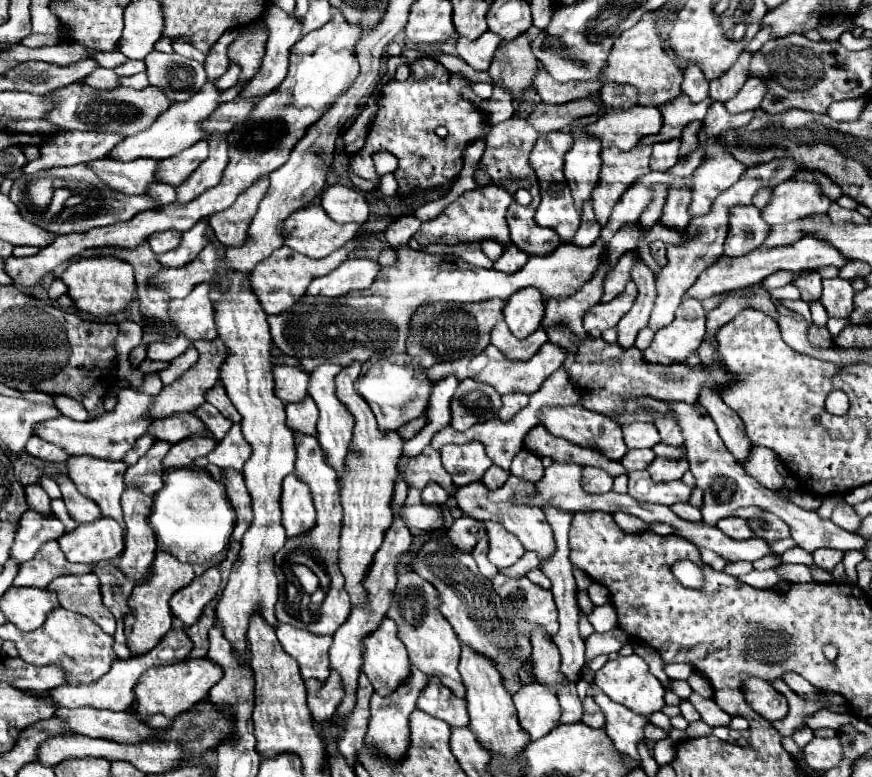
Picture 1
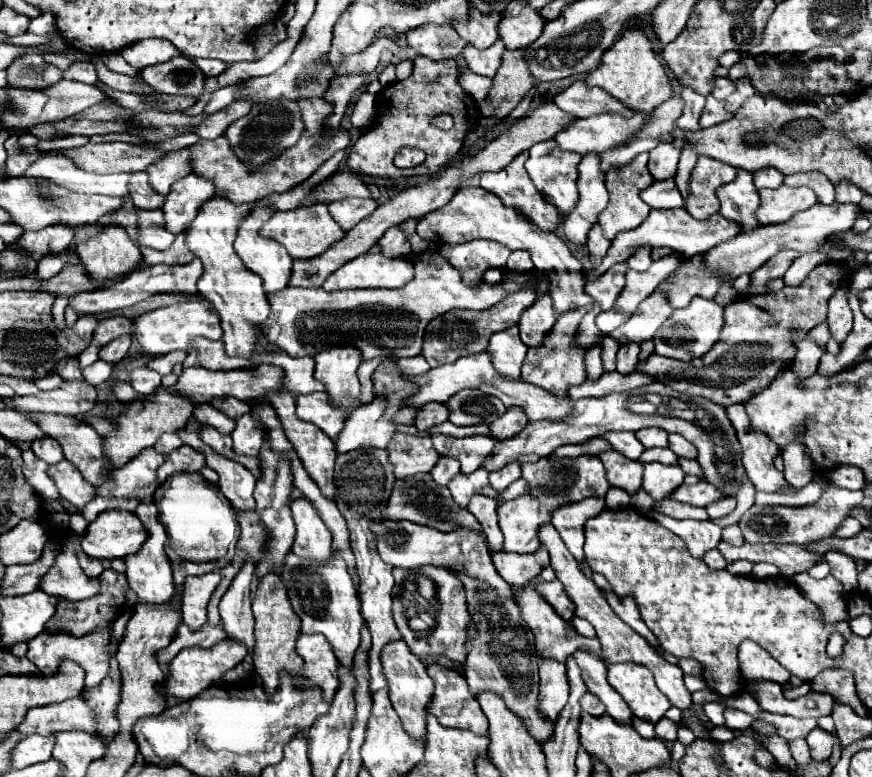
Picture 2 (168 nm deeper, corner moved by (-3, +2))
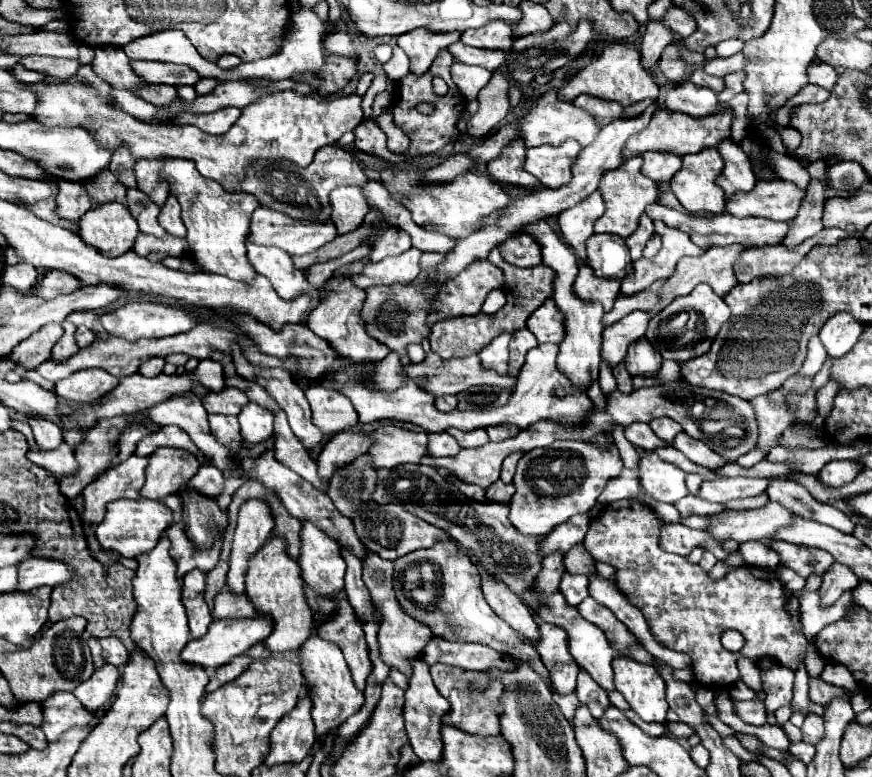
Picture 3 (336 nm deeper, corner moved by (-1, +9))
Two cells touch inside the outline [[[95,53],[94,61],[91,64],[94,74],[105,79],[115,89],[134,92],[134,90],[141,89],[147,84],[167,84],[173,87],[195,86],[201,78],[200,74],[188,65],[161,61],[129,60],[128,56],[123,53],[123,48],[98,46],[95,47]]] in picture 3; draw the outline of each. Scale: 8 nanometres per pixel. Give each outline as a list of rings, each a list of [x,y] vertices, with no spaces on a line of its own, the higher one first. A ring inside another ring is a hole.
[[[114,46],[95,47],[92,70],[94,74],[105,79],[115,89],[134,90],[146,86],[146,81],[132,71],[128,56],[123,53],[123,48]]]
[[[129,60],[132,71],[146,84],[167,84],[173,87],[193,85],[201,78],[188,65],[148,60]]]

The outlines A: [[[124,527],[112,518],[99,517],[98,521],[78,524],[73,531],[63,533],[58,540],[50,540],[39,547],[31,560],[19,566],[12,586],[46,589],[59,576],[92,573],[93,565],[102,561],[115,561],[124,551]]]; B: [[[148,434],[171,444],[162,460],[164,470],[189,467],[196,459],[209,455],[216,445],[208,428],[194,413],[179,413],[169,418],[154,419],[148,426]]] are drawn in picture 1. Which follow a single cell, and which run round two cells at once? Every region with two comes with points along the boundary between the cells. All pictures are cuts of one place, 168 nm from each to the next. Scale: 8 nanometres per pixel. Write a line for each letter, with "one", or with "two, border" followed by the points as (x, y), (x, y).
A: two, border (58, 540), (59, 549), (69, 561), (90, 563), (92, 565)
B: two, border (211, 437), (207, 434), (194, 434), (171, 445)

